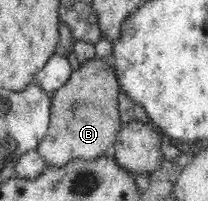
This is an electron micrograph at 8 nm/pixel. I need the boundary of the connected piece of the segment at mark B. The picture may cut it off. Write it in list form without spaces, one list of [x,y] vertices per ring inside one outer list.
[[[96,58],[80,63],[80,70],[73,72],[51,97],[50,124],[37,148],[46,166],[66,166],[74,158],[95,159],[114,148],[122,127],[117,101],[120,85],[108,64]]]

